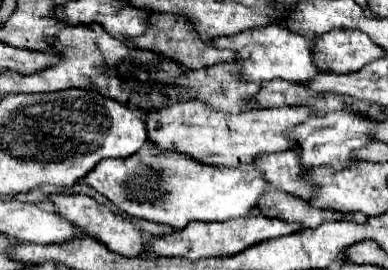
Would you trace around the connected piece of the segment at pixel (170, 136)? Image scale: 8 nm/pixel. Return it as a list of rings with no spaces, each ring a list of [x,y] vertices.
[[[200,100],[176,102],[166,110],[148,116],[148,138],[162,148],[184,152],[200,162],[228,168],[242,168],[254,164],[262,154],[274,154],[282,150],[296,150],[298,144],[288,136],[288,130],[306,122],[312,116],[308,106],[288,108],[254,108],[242,114],[226,114],[210,108]]]

